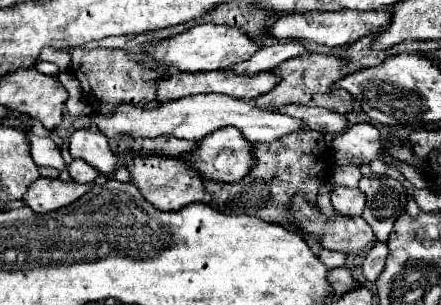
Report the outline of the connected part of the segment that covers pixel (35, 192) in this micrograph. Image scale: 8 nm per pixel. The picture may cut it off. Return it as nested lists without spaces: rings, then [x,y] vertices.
[[[40,177],[26,189],[26,195],[22,197],[22,201],[30,205],[32,211],[36,213],[48,213],[48,211],[56,211],[60,207],[70,205],[72,201],[82,197],[90,187],[92,183],[80,185],[74,181],[64,183],[60,179]]]

